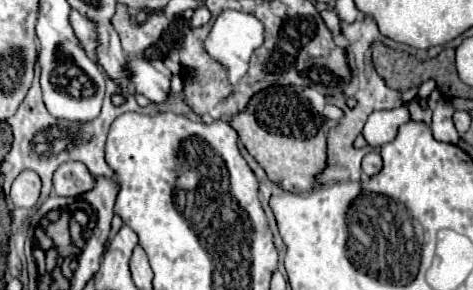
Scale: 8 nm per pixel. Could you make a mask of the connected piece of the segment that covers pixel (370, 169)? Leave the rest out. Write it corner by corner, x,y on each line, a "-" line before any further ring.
371,151
371,153
367,153
365,157
363,157
363,163
361,163
361,169
363,169
363,173
365,175
377,175
379,171
381,171
381,167
383,167
383,161
381,161
381,155
377,153
377,151

